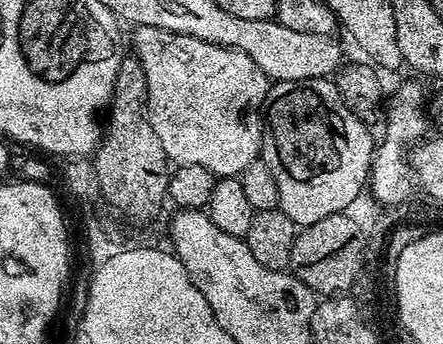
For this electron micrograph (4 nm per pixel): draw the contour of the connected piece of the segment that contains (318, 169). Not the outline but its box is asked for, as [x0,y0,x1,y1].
[262,78,374,229]

